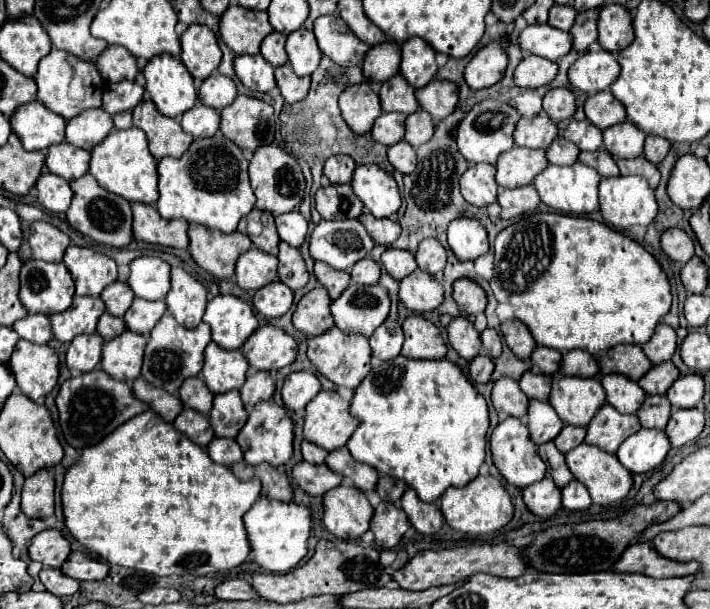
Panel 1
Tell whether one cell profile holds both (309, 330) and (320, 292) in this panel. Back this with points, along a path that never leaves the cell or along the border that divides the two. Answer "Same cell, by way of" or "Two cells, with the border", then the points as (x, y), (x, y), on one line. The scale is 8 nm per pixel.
Same cell, by way of (316, 311)

